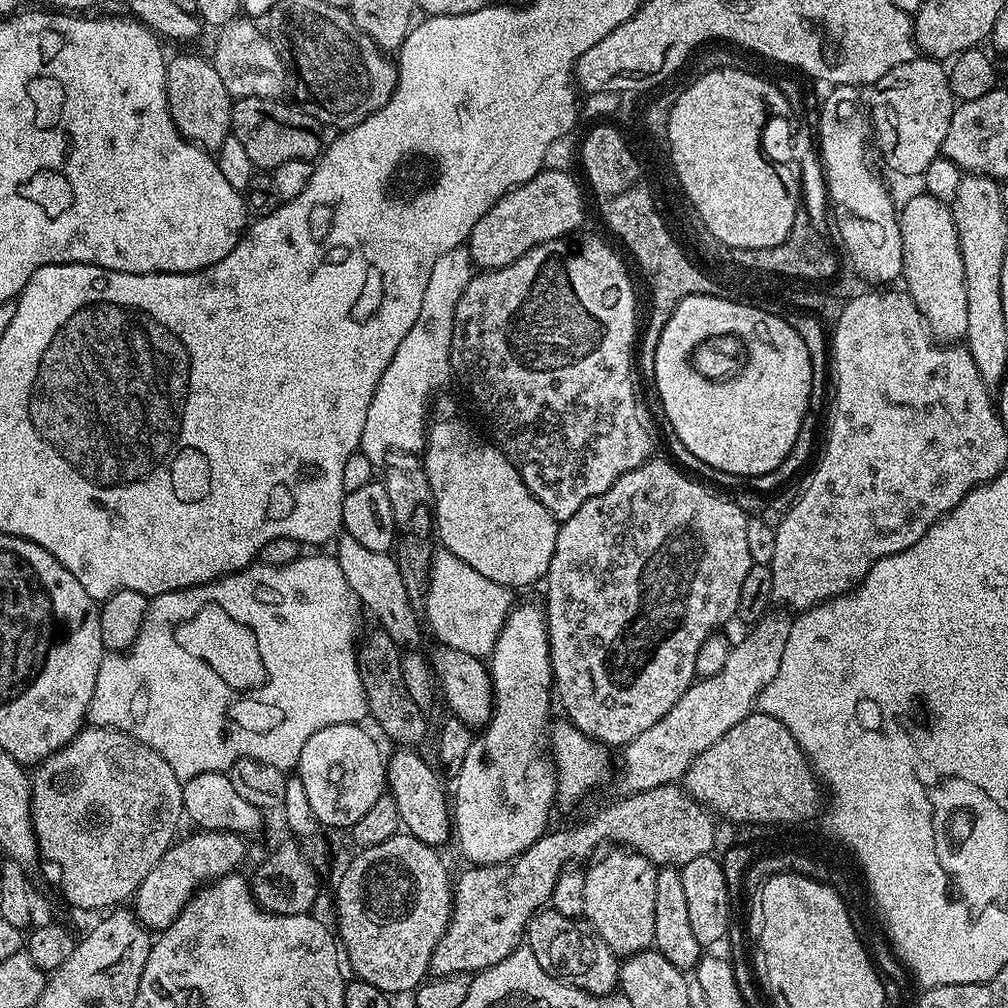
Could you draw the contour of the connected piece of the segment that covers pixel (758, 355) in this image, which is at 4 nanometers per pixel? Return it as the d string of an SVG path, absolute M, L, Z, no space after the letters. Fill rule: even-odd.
M687 296L683 302L670 314L662 334L658 338L658 350L654 358L654 374L656 375L654 387L660 395L660 400L664 403L664 416L668 419L671 435L680 439L682 446L694 454L706 466L714 466L731 476L741 478L751 478L761 476L767 472L773 472L783 460L788 457L794 442L798 438L799 427L802 426L804 416L810 410L808 400L813 399L812 395L812 367L810 366L810 354L806 350L806 342L798 338L798 334L789 324L780 324L782 318L774 314L752 312L752 308L738 308L735 301L722 297L712 296Z

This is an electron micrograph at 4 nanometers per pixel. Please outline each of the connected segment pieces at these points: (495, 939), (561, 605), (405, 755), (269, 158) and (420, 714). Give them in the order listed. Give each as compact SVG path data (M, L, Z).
M679 783L654 786L623 798L625 800L596 813L585 824L562 832L545 832L534 846L512 860L465 867L465 872L454 880L452 917L448 919L448 929L430 958L431 975L475 974L502 962L502 958L521 947L532 917L551 901L554 882L558 882L560 875L569 867L568 860L587 861L595 857L596 847L607 840L642 854L657 866L682 866L713 851L717 821L713 813L684 791Z
M653 458L646 461L642 466L638 466L626 474L622 474L622 478L618 478L618 482L614 482L614 486L610 486L610 490L606 490L606 494L598 494L598 498L590 498L590 502L582 502L582 506L578 506L578 510L574 510L574 514L570 514L570 518L566 518L557 527L554 554L550 558L550 566L548 567L548 575L546 577L548 597L542 600L544 614L548 618L548 645L550 646L550 654L552 656L552 683L554 685L555 695L558 697L559 707L561 704L564 707L565 714L568 715L565 716L567 721L578 726L578 730L582 730L582 734L594 738L599 744L609 746L615 746L617 744L617 746L623 746L629 744L634 738L638 738L638 734L642 734L642 730L650 730L650 726L654 726L654 722L658 722L660 718L667 714L670 706L674 706L674 702L678 702L678 698L682 698L682 694L686 694L686 690L691 688L697 679L696 659L698 658L698 650L702 646L702 642L706 642L706 638L712 635L713 632L723 629L725 627L723 624L728 619L733 619L736 616L736 611L738 610L738 594L742 594L742 581L746 578L746 574L750 574L753 565L750 558L749 544L746 539L746 526L748 525L750 516L749 513L744 513L734 501L727 500L724 496L727 495L717 494L711 487L701 483L699 479L685 474L671 459L665 458L665 460L659 460L659 458Z
M396 750L386 760L386 788L397 803L398 818L403 831L418 838L418 842L439 849L440 844L450 840L454 834L454 814L442 792L437 769L427 764L416 750Z
M242 97L232 105L231 135L242 142L250 162L257 169L271 170L282 162L295 160L315 161L321 155L326 140L320 137L322 125L303 107L291 108L283 99L266 97Z
M373 630L368 637L363 637L356 654L356 665L360 671L360 677L364 683L364 693L368 699L368 716L376 719L376 724L396 743L396 746L420 746L424 735L428 732L428 724L424 721L425 709L414 706L414 698L406 691L406 682L402 678L402 666L400 658L402 655L401 645L395 644L387 634L379 630Z

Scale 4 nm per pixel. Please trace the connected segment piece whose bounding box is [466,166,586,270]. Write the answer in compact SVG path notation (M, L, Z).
M548 166L534 174L530 182L519 184L498 198L498 202L478 218L478 226L474 226L468 236L466 247L473 265L480 270L510 266L510 262L522 258L522 254L542 242L571 237L571 232L584 220L586 192L577 180L560 168Z

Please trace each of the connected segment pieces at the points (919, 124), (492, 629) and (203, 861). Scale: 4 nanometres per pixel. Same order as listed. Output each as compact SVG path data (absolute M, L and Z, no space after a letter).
M917 58L910 62L902 62L902 66L894 66L890 74L882 74L876 84L871 85L870 92L870 123L874 133L874 140L880 143L880 156L884 164L892 172L900 176L923 177L926 166L930 162L941 159L946 142L946 130L950 130L950 118L956 109L948 72L941 61L931 58Z
M440 550L434 556L434 571L426 601L426 620L436 627L439 643L471 656L491 657L496 639L514 607L513 589L504 588L490 578L482 578L474 566L466 566L453 552Z
M196 830L193 833L193 836L188 836L185 840L177 839L170 845L166 854L162 854L162 858L154 862L150 874L142 878L136 891L135 914L140 919L140 925L153 934L159 934L172 925L174 918L178 918L180 910L188 905L189 896L201 882L209 878L233 875L239 869L236 867L244 860L246 840L236 832Z

